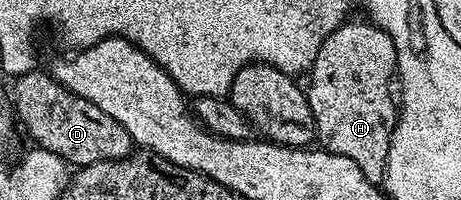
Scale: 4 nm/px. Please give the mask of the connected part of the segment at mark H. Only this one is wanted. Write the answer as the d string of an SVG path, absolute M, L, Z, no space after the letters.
M369 20L354 21L343 22L324 40L308 71L310 86L305 87L306 99L312 108L317 141L333 154L348 156L370 182L378 184L386 176L388 148L398 123L398 57L388 32Z

